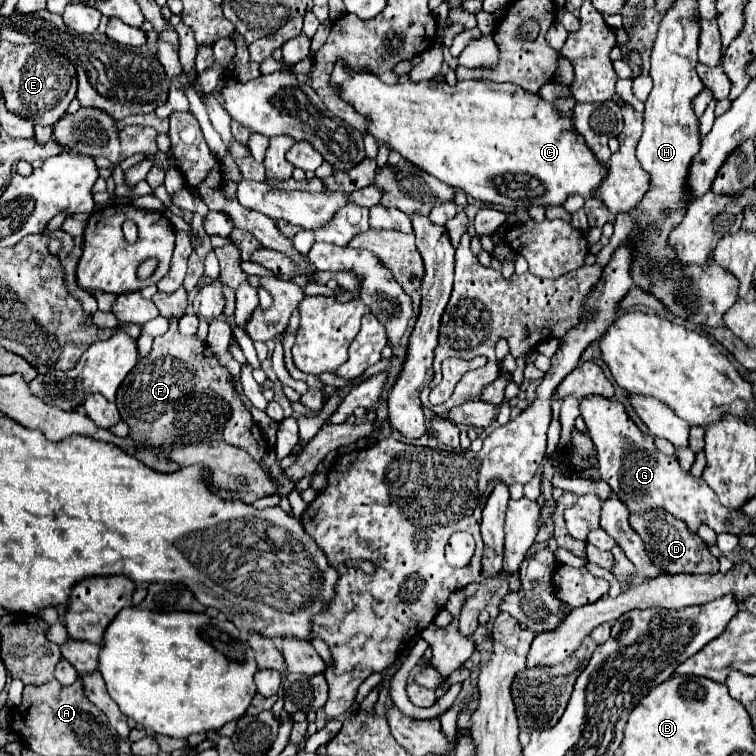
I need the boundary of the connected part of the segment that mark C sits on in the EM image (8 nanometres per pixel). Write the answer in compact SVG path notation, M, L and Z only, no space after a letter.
M337 61L333 73L329 75L329 85L337 89L339 97L349 103L367 123L367 133L375 137L377 145L387 145L389 151L397 151L405 161L413 163L421 171L433 175L435 179L447 183L449 187L459 187L473 199L499 205L523 205L521 199L511 199L499 193L493 183L495 177L505 173L517 175L525 173L541 183L541 191L531 193L531 205L561 205L567 195L581 193L591 197L593 189L599 187L605 179L605 165L597 163L597 157L589 153L581 135L577 135L569 117L561 117L551 103L539 99L539 95L527 93L511 83L493 83L493 81L457 81L453 87L445 81L405 81L395 85L385 85L377 75L367 71L349 71L345 61Z

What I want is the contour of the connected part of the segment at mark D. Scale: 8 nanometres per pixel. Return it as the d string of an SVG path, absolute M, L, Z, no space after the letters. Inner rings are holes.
M651 511L649 515L631 515L629 523L635 529L635 533L643 539L651 561L655 565L663 567L665 573L669 573L669 575L677 575L677 573L717 573L719 559L709 553L709 549L699 539L699 535L693 535L685 527L685 523L681 523L679 519L673 519L673 515L669 515L665 511Z

